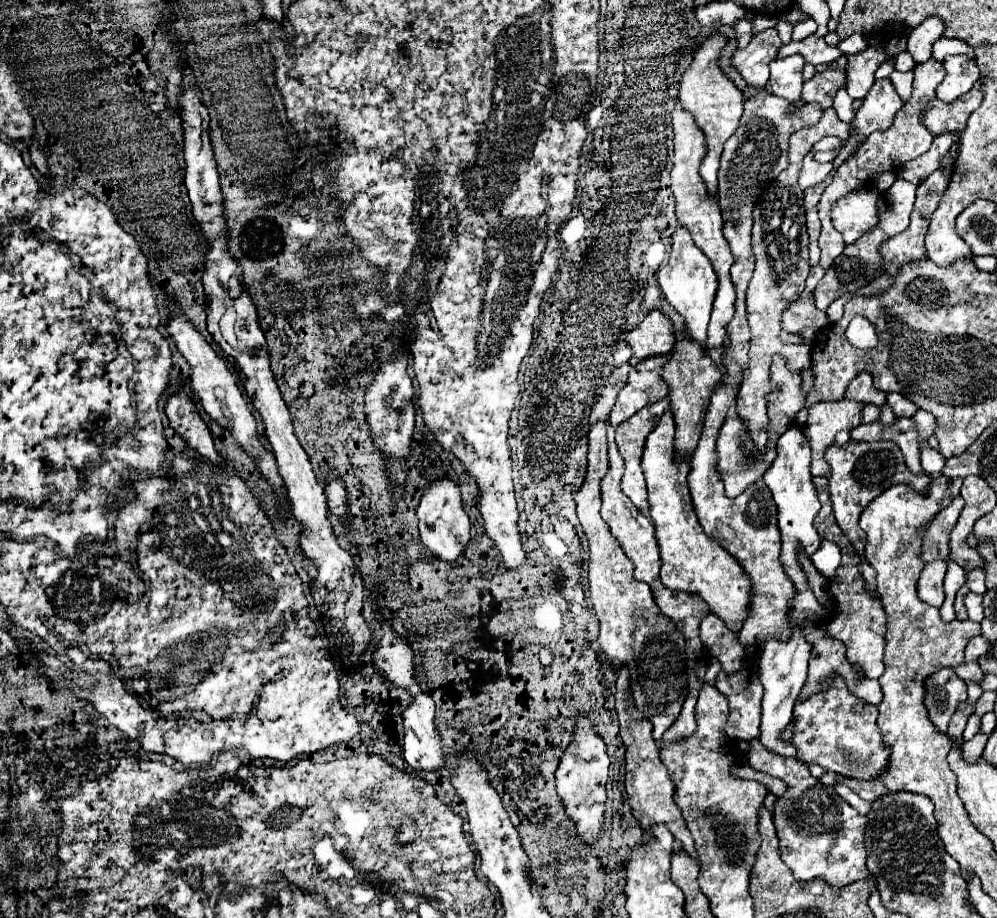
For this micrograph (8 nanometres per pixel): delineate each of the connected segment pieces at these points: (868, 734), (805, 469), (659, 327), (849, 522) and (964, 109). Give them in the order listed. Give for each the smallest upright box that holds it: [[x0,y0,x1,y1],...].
[[791,679,889,779],[763,425,823,621],[627,309,675,365],[825,441,933,589],[923,81,981,135]]

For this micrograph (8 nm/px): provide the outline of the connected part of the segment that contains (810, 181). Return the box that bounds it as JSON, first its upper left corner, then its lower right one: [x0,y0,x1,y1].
[799,151,833,189]

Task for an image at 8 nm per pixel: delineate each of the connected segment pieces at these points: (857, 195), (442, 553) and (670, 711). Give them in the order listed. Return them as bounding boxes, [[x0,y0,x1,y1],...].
[[833,187,879,245],[417,479,471,563],[575,403,687,741]]

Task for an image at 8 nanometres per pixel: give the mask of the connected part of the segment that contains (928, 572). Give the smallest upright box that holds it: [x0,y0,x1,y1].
[917,561,947,607]

